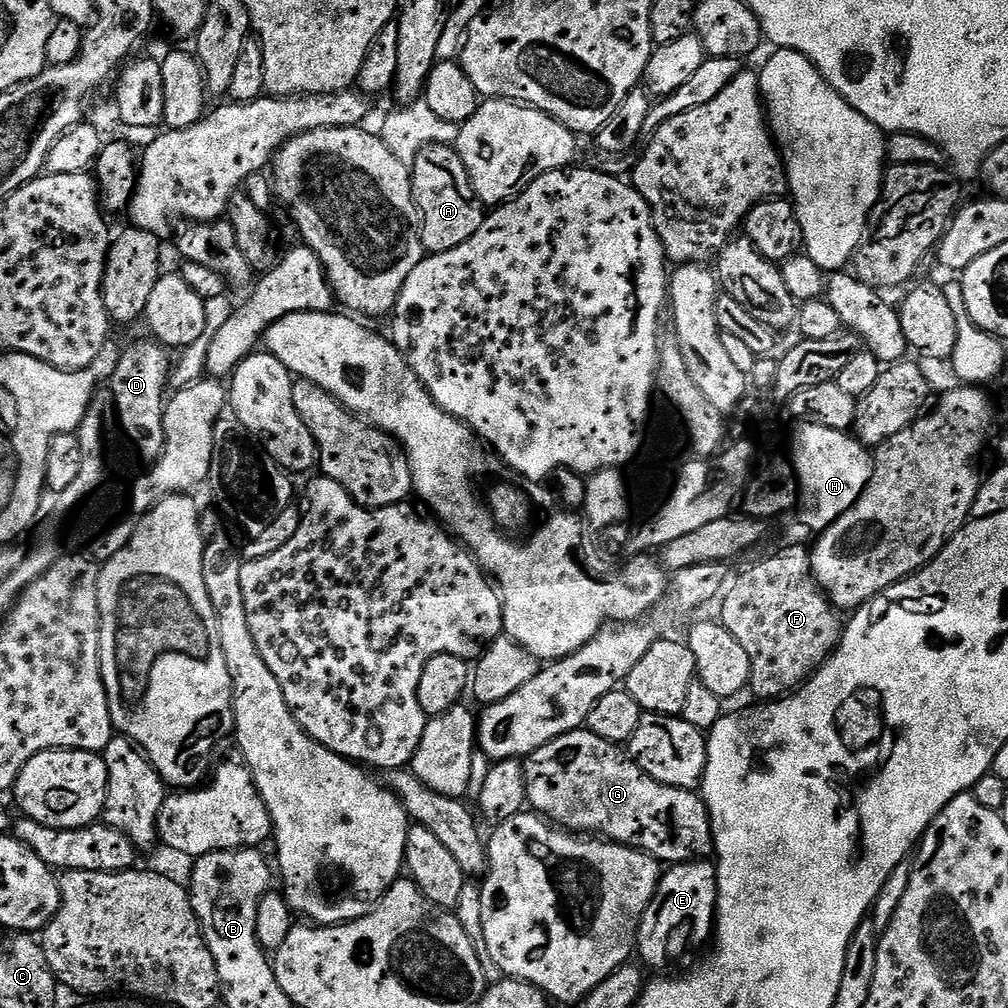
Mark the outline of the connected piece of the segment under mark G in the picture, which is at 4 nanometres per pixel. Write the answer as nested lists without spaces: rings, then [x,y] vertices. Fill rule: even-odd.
[[[587,730],[562,734],[554,738],[554,742],[534,750],[534,754],[523,761],[523,766],[527,803],[531,811],[565,832],[591,834],[614,844],[625,844],[627,848],[650,854],[668,866],[713,855],[712,818],[708,815],[703,795],[687,788],[666,786],[650,778],[650,774],[640,769],[621,745],[606,742],[598,738],[598,734]]]

